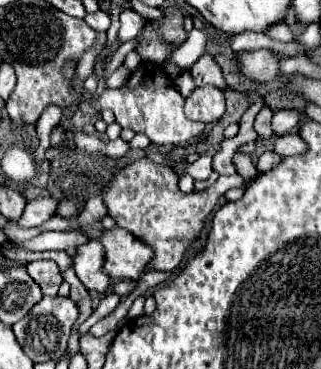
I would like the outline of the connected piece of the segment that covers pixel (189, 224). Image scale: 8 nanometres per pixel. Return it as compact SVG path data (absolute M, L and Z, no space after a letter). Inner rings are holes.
M141 158L115 174L115 178L103 188L103 200L109 208L109 216L117 222L119 228L153 246L155 258L149 266L151 270L175 270L185 258L189 246L199 238L203 224L213 214L219 198L229 188L241 184L245 184L245 180L239 174L219 176L217 184L205 192L183 194L177 186L177 176L169 166Z

